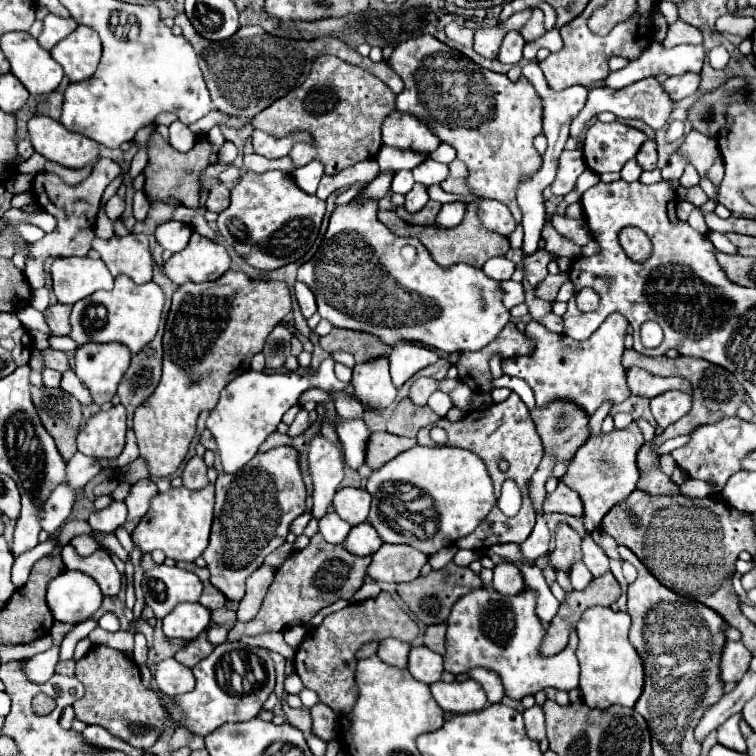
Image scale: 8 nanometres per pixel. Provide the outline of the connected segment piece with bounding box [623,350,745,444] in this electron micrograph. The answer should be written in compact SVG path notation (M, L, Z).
M625 350L625 368L643 368L655 376L683 376L687 378L693 388L695 388L695 394L693 394L693 406L689 410L689 414L685 414L681 420L677 420L675 424L667 426L663 430L663 434L657 436L657 444L661 444L663 440L667 438L675 438L679 434L689 434L691 430L695 430L697 426L701 424L709 424L709 422L715 422L719 418L729 418L729 416L735 416L737 414L737 408L743 404L743 386L733 378L733 374L729 374L729 370L717 366L717 364L711 364L707 360L701 360L701 358L691 358L691 356L677 356L677 358L667 358L667 356L657 356L657 358L649 358L649 356L643 356L635 350Z

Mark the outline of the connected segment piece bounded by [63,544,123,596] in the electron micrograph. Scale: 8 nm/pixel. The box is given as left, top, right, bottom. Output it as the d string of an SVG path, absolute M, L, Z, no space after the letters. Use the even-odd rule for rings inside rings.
M67 544L63 548L63 562L67 568L73 570L81 570L85 574L91 574L95 578L95 582L101 586L103 596L117 596L121 590L121 582L123 576L119 574L119 570L115 568L113 560L109 558L109 554L105 550L97 550L87 558L81 558L75 548L71 544Z

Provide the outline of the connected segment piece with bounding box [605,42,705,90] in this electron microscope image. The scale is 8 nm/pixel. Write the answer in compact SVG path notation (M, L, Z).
M651 42L637 58L617 72L611 72L605 80L615 90L625 88L649 76L681 76L687 72L699 74L703 68L705 48L703 46L673 46L665 48L659 42Z

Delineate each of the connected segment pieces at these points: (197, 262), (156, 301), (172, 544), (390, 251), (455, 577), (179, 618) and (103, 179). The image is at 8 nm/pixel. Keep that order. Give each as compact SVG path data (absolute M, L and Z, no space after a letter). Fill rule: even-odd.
M193 232L189 244L163 264L163 272L175 284L207 282L223 276L229 270L229 264L231 258L219 242Z
M117 276L115 288L111 292L99 290L89 298L77 302L71 312L71 338L81 346L85 342L119 342L125 344L133 354L137 354L145 344L149 344L159 328L159 318L163 310L163 290L155 282L135 284L129 276Z
M213 484L203 490L187 490L185 486L169 488L167 492L157 492L151 498L149 512L143 516L139 526L133 532L133 542L141 546L143 552L163 550L165 556L173 560L195 562L209 544L209 530L213 522Z
M353 200L345 206L337 206L333 216L329 218L329 228L327 228L327 234L323 238L323 244L321 248L317 250L317 254L305 262L299 272L297 272L297 280L305 282L315 294L317 294L317 306L319 306L319 314L321 318L329 320L335 328L345 328L345 330L357 330L357 332L367 332L367 334L373 334L377 336L383 344L397 344L397 342L419 342L419 344L425 344L425 346L435 346L443 352L459 352L459 350L481 350L483 346L487 346L501 330L503 326L511 320L511 314L509 310L503 308L503 302L501 302L501 288L499 284L489 278L481 268L473 268L469 264L455 264L455 266L449 266L449 268L443 268L439 266L429 250L417 240L417 238L399 238L395 236L389 228L385 228L379 220L377 220L377 202L365 202L365 206L353 206Z
M449 562L445 568L431 570L427 576L419 576L413 582L397 584L397 594L411 608L415 618L429 626L429 624L443 624L443 622L447 622L453 604L461 596L469 594L475 588L483 588L481 576L475 574L471 568L463 568L463 566L457 566L455 562Z
M181 602L163 618L163 632L167 638L195 640L211 624L211 612L201 604Z
M101 158L95 164L91 176L87 180L83 180L79 186L67 186L57 174L51 174L51 172L41 172L33 178L31 194L33 194L35 202L39 204L41 210L47 210L49 214L53 214L57 218L57 228L51 234L45 234L43 240L31 244L33 260L29 260L27 266L25 266L25 278L27 278L29 286L33 290L41 288L45 284L45 274L43 274L43 260L45 258L49 258L49 256L55 256L55 258L61 258L61 256L87 256L91 240L95 238L93 226L95 226L101 194L119 174L121 174L121 166L117 162L113 162L109 158ZM43 194L49 198L47 204L44 203Z

